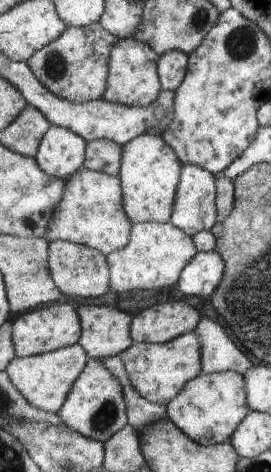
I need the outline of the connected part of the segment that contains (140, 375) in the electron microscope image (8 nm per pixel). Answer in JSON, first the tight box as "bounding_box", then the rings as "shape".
{"bounding_box":[119,331,202,407],"shape":[[[193,331],[164,344],[134,344],[119,356],[135,389],[147,401],[167,407],[182,393],[187,383],[202,374],[202,353],[202,340],[199,340]]]}

